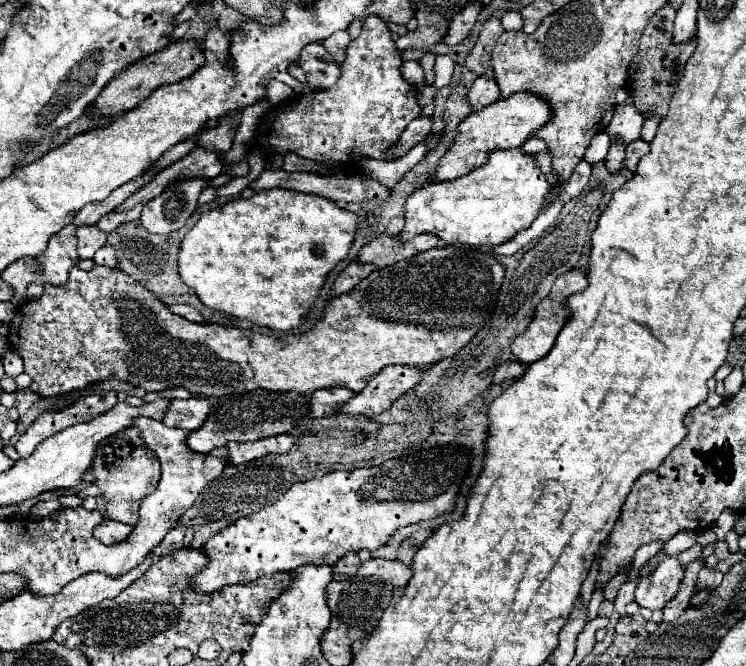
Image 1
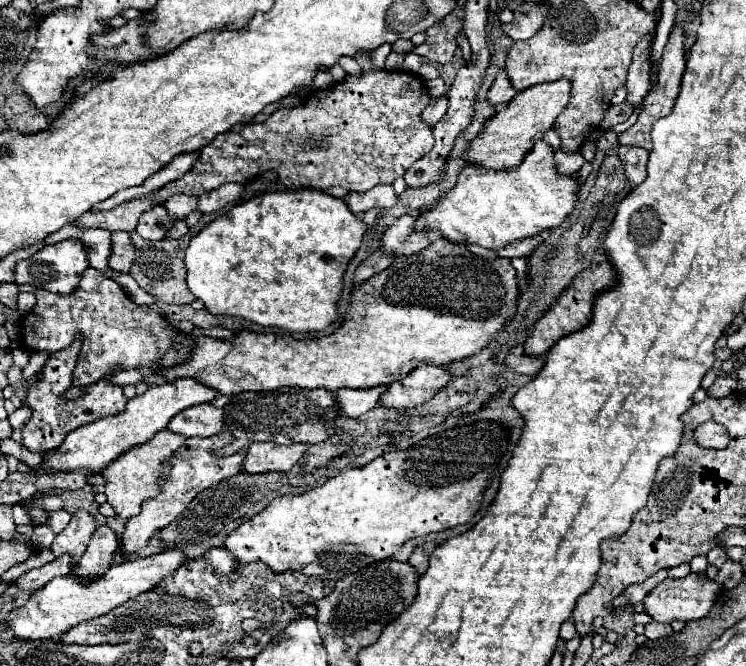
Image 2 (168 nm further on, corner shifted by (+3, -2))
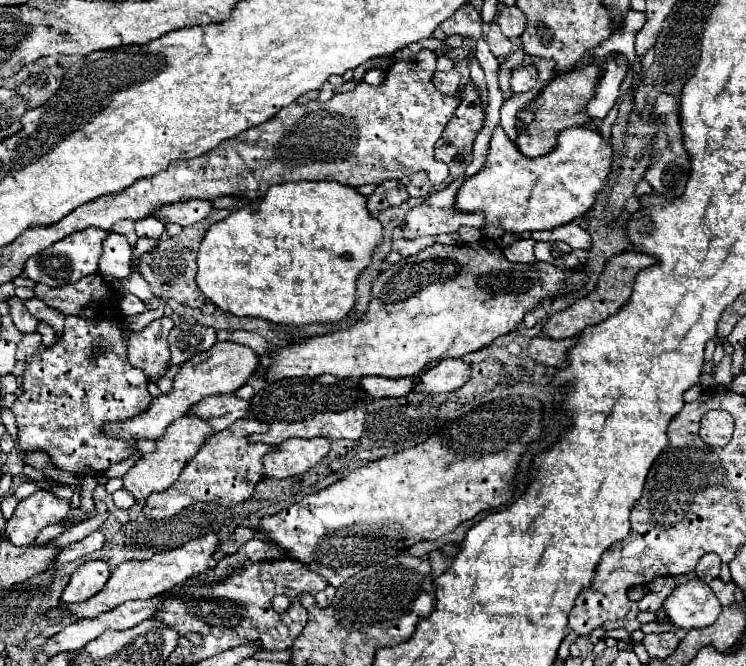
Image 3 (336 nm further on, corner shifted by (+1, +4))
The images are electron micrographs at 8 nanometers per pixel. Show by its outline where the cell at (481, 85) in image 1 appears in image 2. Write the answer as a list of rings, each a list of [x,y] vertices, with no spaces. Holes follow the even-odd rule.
[[[500,70],[498,76],[496,76],[494,82],[492,82],[492,88],[490,88],[488,94],[486,94],[488,104],[498,110],[498,108],[504,108],[514,96],[516,96],[516,90],[512,88],[512,84],[510,84],[506,72]]]

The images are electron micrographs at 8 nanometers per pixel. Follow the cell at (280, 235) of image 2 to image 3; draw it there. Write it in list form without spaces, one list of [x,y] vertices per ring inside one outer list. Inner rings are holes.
[[[336,182],[276,184],[276,186],[268,188],[268,194],[262,200],[246,204],[244,208],[232,212],[228,218],[220,220],[208,228],[208,232],[200,244],[200,252],[198,252],[196,282],[208,300],[212,300],[218,308],[222,308],[224,312],[230,312],[234,316],[252,316],[252,318],[264,318],[270,322],[294,324],[294,326],[312,324],[312,322],[340,322],[352,310],[352,306],[356,302],[356,280],[362,274],[362,270],[368,268],[372,254],[374,254],[376,246],[382,244],[382,240],[384,240],[382,224],[374,216],[370,216],[368,208],[366,208],[366,196],[362,196],[358,190],[354,190],[350,186],[336,184]]]

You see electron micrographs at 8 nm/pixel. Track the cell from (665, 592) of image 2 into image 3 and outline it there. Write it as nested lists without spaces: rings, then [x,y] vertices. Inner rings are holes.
[[[700,580],[678,586],[666,600],[664,610],[674,626],[692,630],[706,628],[716,622],[722,606],[712,588]]]

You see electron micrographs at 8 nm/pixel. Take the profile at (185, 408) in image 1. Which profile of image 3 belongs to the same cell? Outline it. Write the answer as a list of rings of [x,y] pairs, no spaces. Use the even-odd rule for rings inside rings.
[[[234,392],[230,394],[218,394],[202,398],[190,412],[190,416],[198,416],[212,424],[216,432],[228,428],[240,418],[246,418],[250,414],[250,402],[238,398]]]

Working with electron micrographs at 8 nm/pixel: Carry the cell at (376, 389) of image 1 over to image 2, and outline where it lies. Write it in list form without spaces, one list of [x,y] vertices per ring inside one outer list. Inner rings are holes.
[[[418,366],[410,374],[386,386],[384,396],[380,396],[380,406],[404,410],[432,398],[440,388],[452,380],[446,368],[438,366]]]

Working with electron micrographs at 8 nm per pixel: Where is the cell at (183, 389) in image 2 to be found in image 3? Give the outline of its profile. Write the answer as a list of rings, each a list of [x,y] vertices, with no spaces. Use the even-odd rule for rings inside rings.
[[[216,342],[210,350],[196,354],[192,360],[184,362],[180,372],[174,378],[174,390],[172,394],[162,394],[152,400],[150,408],[142,412],[140,416],[124,422],[124,424],[108,424],[104,428],[104,434],[114,438],[136,438],[136,440],[158,440],[166,428],[182,418],[194,404],[198,404],[202,398],[212,394],[228,394],[236,392],[240,386],[248,382],[248,378],[260,368],[260,358],[250,346],[242,346],[236,342]]]

